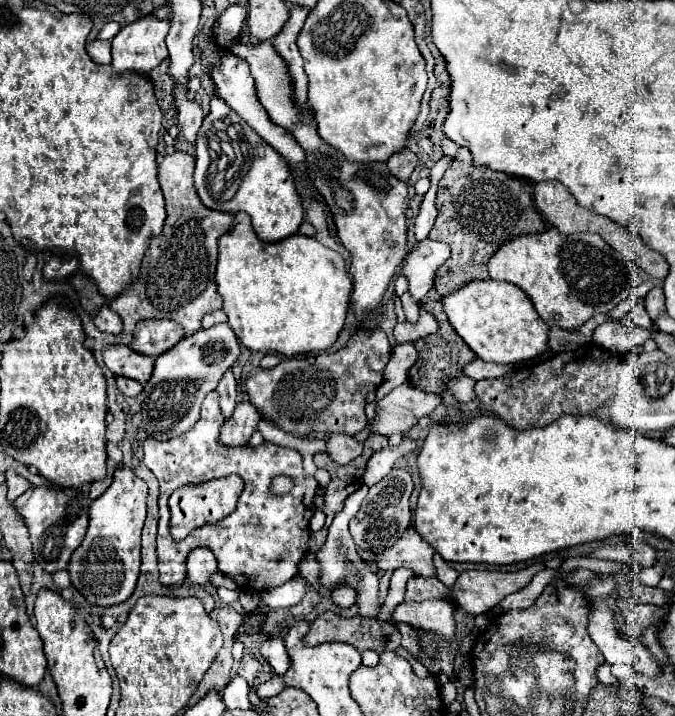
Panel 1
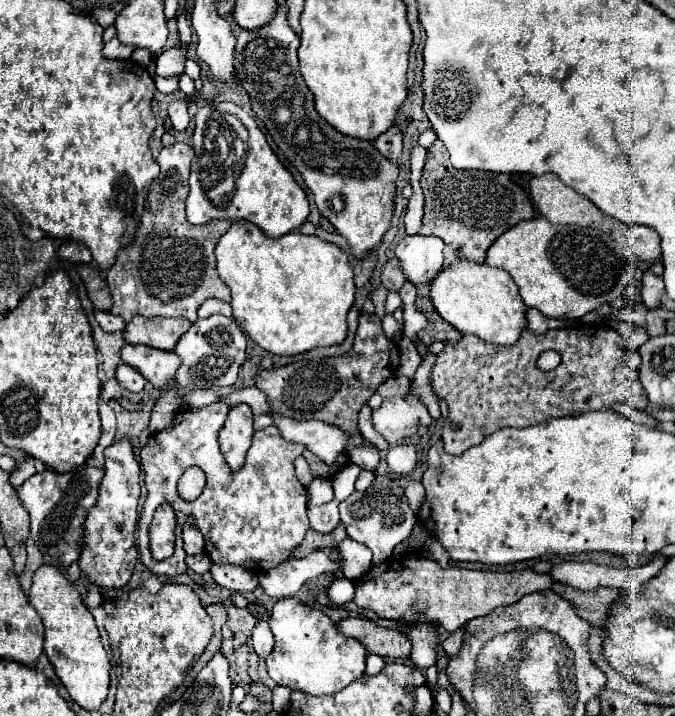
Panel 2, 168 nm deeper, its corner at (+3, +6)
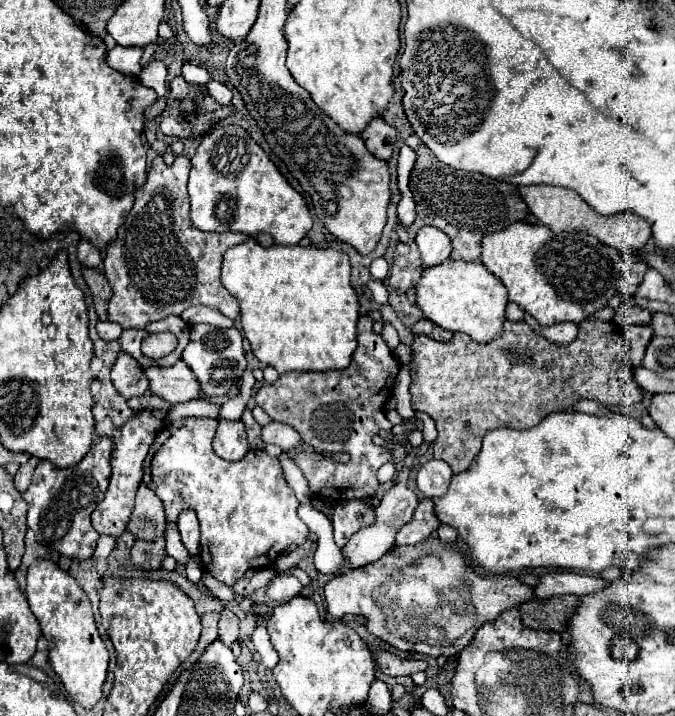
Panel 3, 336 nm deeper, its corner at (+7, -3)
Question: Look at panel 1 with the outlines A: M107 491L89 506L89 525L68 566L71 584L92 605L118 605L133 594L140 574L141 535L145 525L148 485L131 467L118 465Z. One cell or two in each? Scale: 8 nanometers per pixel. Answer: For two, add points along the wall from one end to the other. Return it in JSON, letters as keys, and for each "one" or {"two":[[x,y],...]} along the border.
{"A":"one"}

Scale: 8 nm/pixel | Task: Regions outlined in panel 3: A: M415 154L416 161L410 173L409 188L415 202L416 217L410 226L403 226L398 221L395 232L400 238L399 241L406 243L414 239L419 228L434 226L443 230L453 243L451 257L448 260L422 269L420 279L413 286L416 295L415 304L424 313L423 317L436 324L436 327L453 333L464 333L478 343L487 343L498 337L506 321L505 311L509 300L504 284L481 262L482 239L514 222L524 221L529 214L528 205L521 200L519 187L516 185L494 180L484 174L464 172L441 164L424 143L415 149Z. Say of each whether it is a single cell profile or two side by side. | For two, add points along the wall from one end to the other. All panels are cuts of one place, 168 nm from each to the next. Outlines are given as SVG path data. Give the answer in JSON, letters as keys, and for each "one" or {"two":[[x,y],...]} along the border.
{"A":{"two":[[451,257],[468,261],[480,259]]}}

